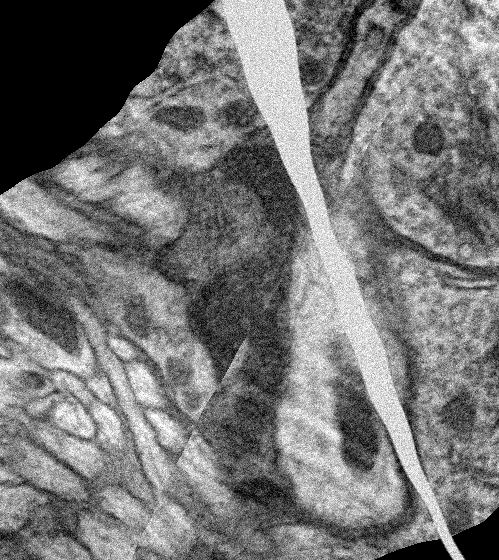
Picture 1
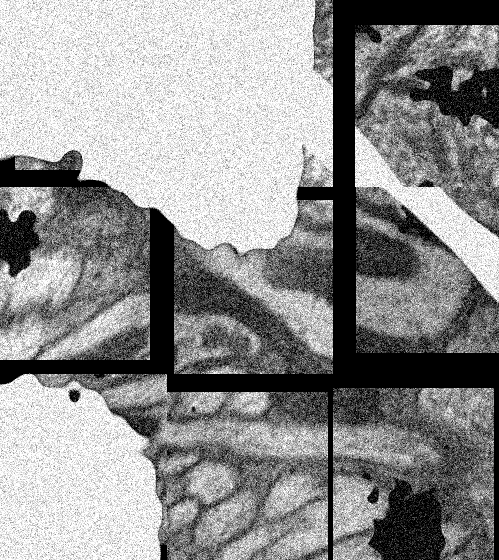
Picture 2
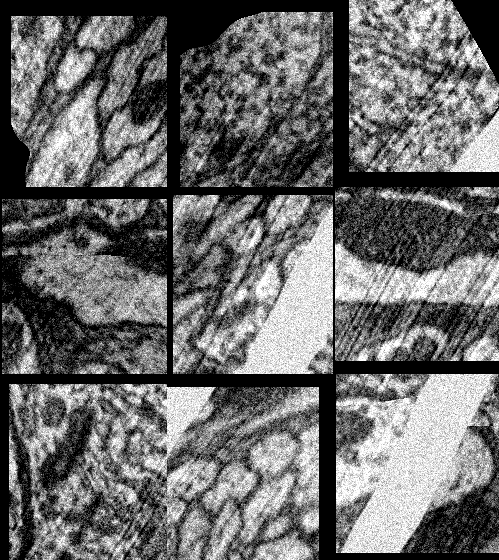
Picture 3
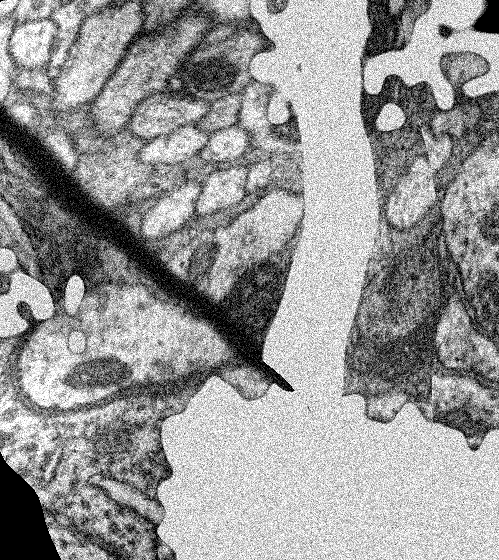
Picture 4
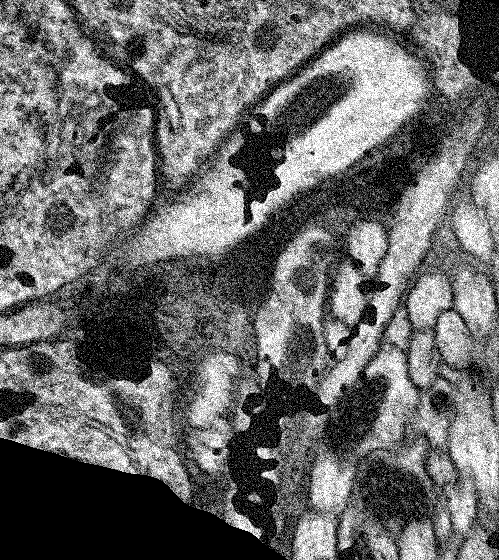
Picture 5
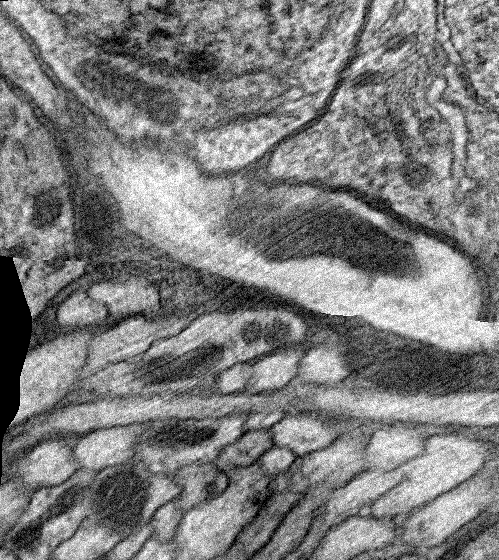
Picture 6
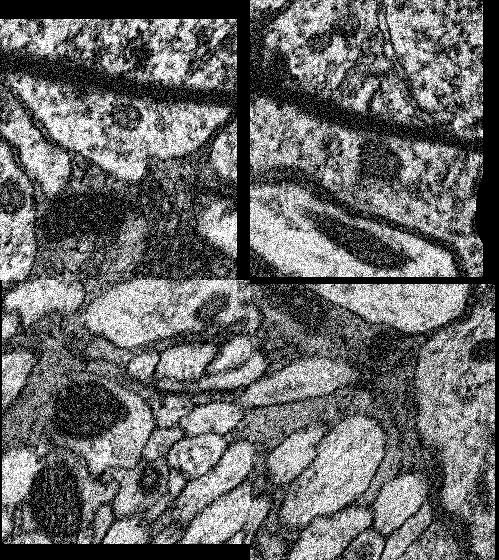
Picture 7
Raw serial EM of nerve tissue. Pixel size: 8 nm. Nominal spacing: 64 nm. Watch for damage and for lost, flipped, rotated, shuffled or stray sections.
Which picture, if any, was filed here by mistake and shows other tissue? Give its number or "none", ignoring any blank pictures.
none

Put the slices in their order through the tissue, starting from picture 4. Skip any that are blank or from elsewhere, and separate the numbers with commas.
4, 7, 1, 5, 2, 6, 3

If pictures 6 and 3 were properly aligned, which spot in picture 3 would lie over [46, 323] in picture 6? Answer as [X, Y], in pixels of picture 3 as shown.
[50, 103]

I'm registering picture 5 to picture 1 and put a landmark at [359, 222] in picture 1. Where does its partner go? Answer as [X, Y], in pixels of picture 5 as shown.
[166, 225]

